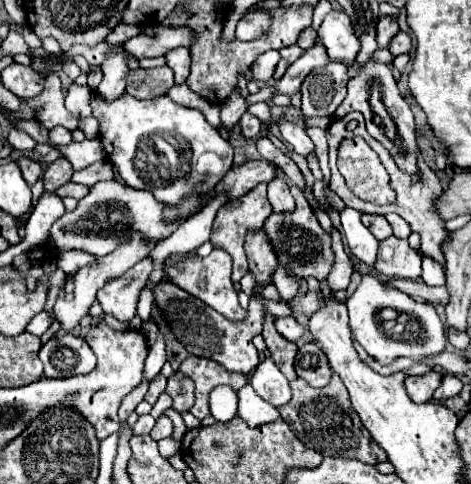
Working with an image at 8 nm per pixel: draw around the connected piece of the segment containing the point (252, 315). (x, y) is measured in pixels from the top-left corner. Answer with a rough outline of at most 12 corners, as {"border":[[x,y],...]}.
{"border":[[161,280],[153,304],[193,356],[229,372],[251,372],[263,310],[289,304],[250,298],[243,324],[231,324],[179,286]]}

